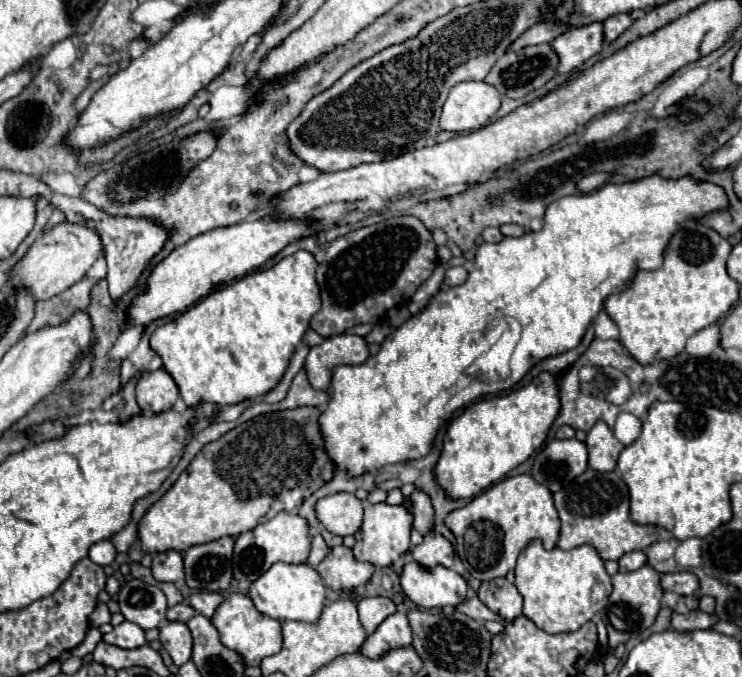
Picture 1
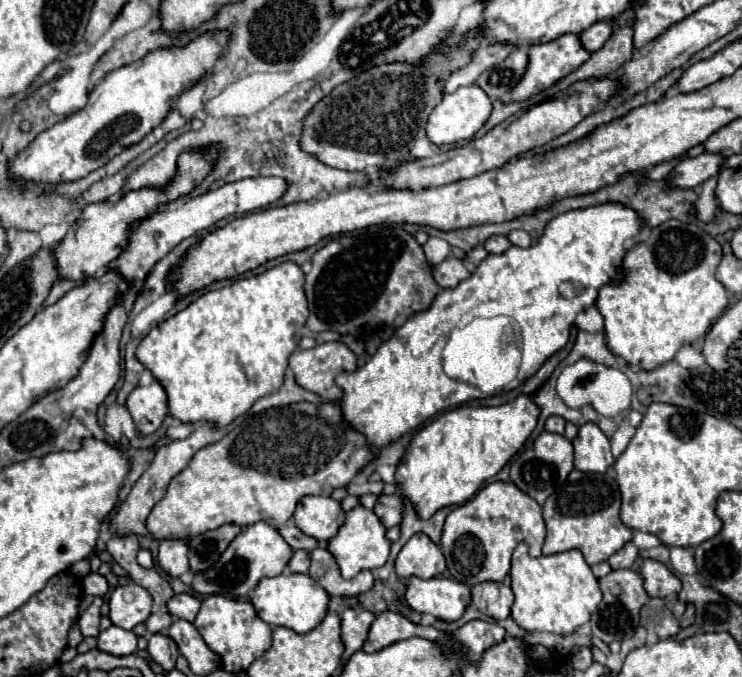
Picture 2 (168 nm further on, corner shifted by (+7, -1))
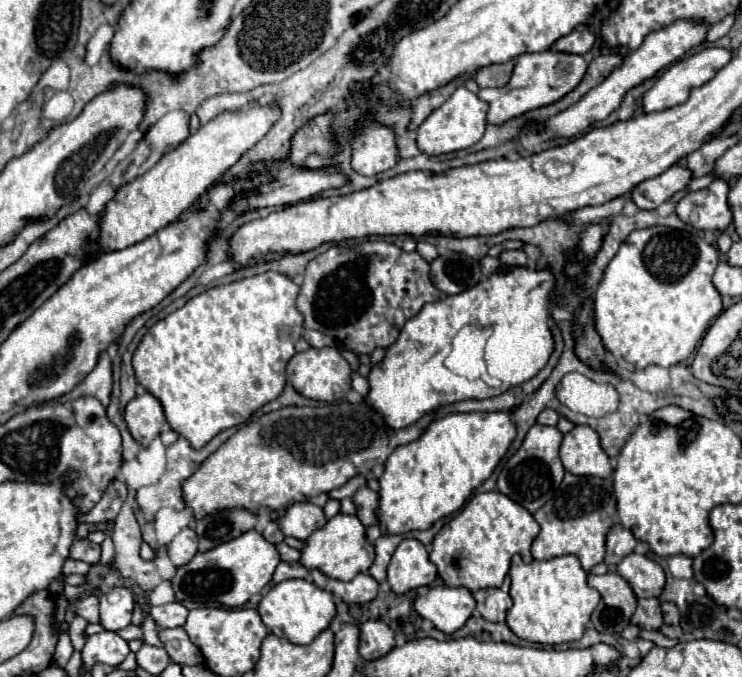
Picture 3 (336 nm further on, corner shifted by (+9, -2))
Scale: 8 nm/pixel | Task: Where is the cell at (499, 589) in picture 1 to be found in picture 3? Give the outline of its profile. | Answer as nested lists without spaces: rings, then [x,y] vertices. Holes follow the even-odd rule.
[[[485,588],[473,592],[477,600],[479,614],[489,622],[503,622],[507,610],[511,608],[511,596],[501,588]]]

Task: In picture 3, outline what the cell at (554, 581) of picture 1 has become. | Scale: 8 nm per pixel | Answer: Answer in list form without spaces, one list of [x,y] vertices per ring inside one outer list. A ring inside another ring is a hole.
[[[519,554],[511,560],[511,598],[513,606],[507,612],[509,628],[523,640],[537,644],[565,644],[579,640],[601,596],[589,588],[587,572],[577,556],[567,554],[551,560],[533,560],[525,564]]]

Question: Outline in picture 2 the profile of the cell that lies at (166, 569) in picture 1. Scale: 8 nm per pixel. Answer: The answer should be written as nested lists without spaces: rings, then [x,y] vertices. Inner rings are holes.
[[[163,539],[159,545],[159,565],[171,577],[181,577],[189,571],[187,565],[187,541],[185,539]]]

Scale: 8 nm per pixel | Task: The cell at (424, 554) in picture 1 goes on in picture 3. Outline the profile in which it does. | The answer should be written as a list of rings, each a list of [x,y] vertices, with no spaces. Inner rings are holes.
[[[405,538],[387,568],[387,582],[393,592],[405,594],[419,586],[429,586],[437,578],[437,568],[419,540]]]

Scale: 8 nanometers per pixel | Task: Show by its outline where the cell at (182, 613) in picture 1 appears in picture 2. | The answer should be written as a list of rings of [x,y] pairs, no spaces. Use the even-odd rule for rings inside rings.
[[[155,611],[151,613],[151,617],[145,621],[145,627],[147,631],[153,635],[153,633],[167,633],[171,625],[171,615],[169,613],[163,613],[163,611]]]

